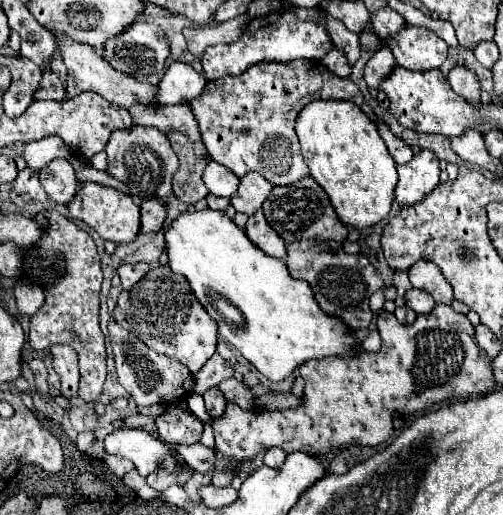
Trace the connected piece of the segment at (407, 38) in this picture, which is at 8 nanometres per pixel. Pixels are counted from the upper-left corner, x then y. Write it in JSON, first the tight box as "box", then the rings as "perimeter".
{"box":[359,26,449,70],"perimeter":[[[405,26],[405,30],[399,30],[393,34],[393,38],[381,38],[375,36],[375,32],[363,30],[359,32],[361,50],[377,52],[379,48],[389,48],[395,56],[395,62],[407,70],[433,70],[439,68],[445,58],[449,46],[445,40],[441,40],[433,30],[419,28],[419,26]]]}

